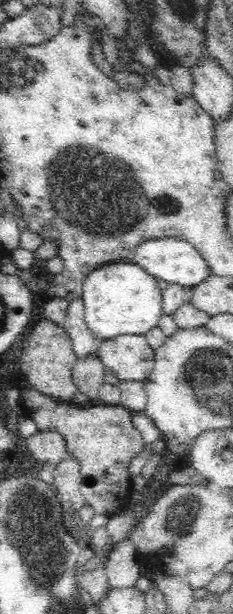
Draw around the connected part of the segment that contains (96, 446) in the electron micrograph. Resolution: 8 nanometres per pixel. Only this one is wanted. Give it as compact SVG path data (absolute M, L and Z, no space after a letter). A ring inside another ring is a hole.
M31 386L21 388L20 398L24 416L34 420L38 431L54 431L62 436L65 441L66 453L68 453L67 458L78 461L81 474L81 494L85 499L85 505L92 506L96 515L102 514L102 516L113 517L120 513L124 506L131 502L131 494L134 492L131 487L132 474L130 474L128 469L130 469L134 455L143 452L147 446L142 439L141 433L132 425L131 418L133 413L122 406L116 405L92 403L89 407L88 405L86 407L78 407L44 396L31 388Z

